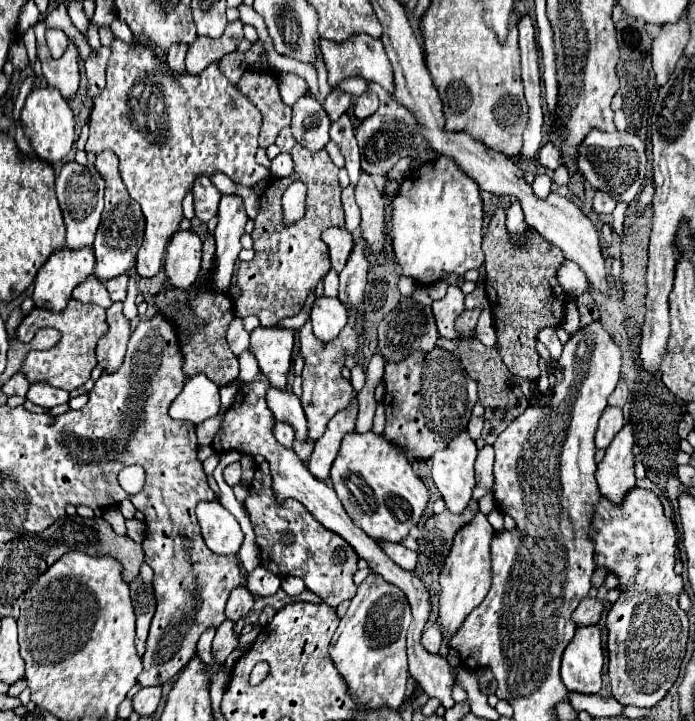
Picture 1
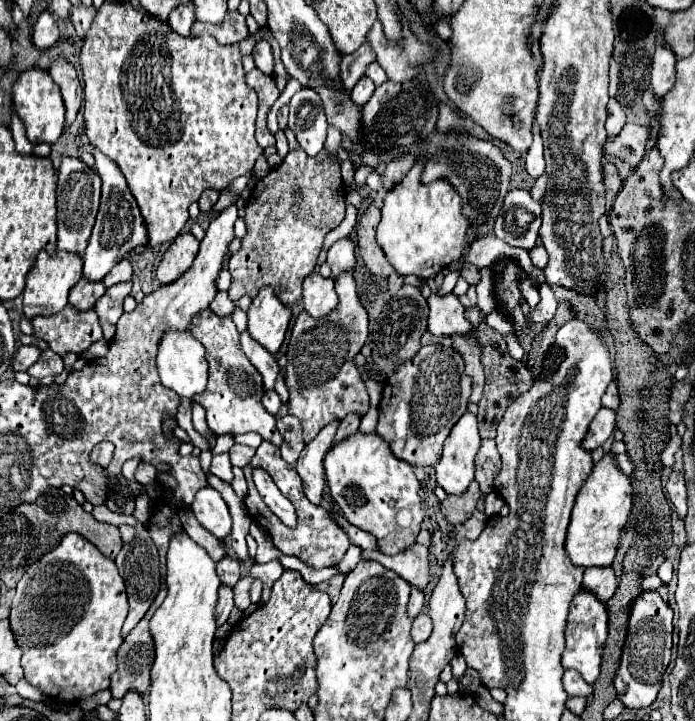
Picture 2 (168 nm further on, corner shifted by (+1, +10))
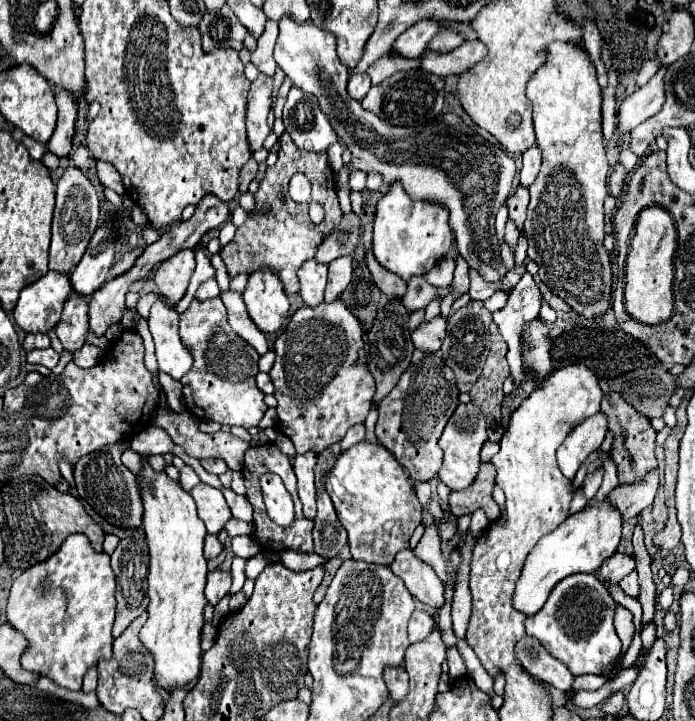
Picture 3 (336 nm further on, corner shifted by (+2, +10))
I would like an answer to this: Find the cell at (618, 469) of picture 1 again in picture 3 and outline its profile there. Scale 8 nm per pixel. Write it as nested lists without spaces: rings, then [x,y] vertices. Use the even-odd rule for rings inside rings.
[[[609,497],[569,515],[553,533],[541,539],[541,545],[537,545],[533,553],[529,553],[521,579],[517,583],[513,607],[527,615],[537,613],[545,605],[551,589],[561,579],[575,573],[595,573],[609,557],[615,555],[615,549],[621,541],[621,523],[623,517],[609,501]]]

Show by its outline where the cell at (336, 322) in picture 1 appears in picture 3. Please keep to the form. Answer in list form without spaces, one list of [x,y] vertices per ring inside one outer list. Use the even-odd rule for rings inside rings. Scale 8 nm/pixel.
[[[307,261],[299,271],[297,271],[301,291],[299,295],[303,297],[307,307],[317,307],[323,301],[325,285],[327,285],[327,265],[313,261]]]

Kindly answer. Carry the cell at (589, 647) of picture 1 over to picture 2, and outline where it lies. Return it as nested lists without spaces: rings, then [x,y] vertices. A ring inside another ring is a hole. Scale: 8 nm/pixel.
[[[578,589],[578,593],[570,601],[570,613],[566,619],[566,649],[562,653],[562,665],[564,669],[576,669],[586,683],[594,683],[600,673],[602,663],[602,649],[608,637],[608,611],[594,593],[588,589]]]

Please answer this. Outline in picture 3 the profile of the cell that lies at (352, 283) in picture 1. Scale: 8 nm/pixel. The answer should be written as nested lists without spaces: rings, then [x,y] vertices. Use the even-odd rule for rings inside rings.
[[[335,299],[331,303],[321,303],[313,309],[303,307],[295,311],[287,329],[275,341],[277,361],[269,371],[269,375],[273,379],[275,397],[279,401],[277,429],[289,435],[297,453],[307,453],[307,451],[321,453],[331,443],[341,441],[349,427],[365,421],[375,393],[375,379],[365,365],[355,367],[355,361],[359,359],[359,349],[363,347],[361,335],[363,331],[359,319],[349,311],[349,307],[341,299]]]

